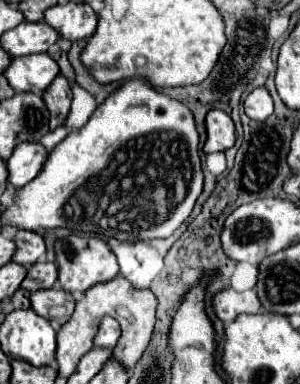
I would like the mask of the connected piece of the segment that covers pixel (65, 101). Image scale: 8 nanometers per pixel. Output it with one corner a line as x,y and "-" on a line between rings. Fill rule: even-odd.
58,74
52,80
52,84
48,86
48,90
44,90
42,98
50,110
50,128
62,126
62,122
68,116
70,102
72,102
72,90
70,90
66,78
62,74

